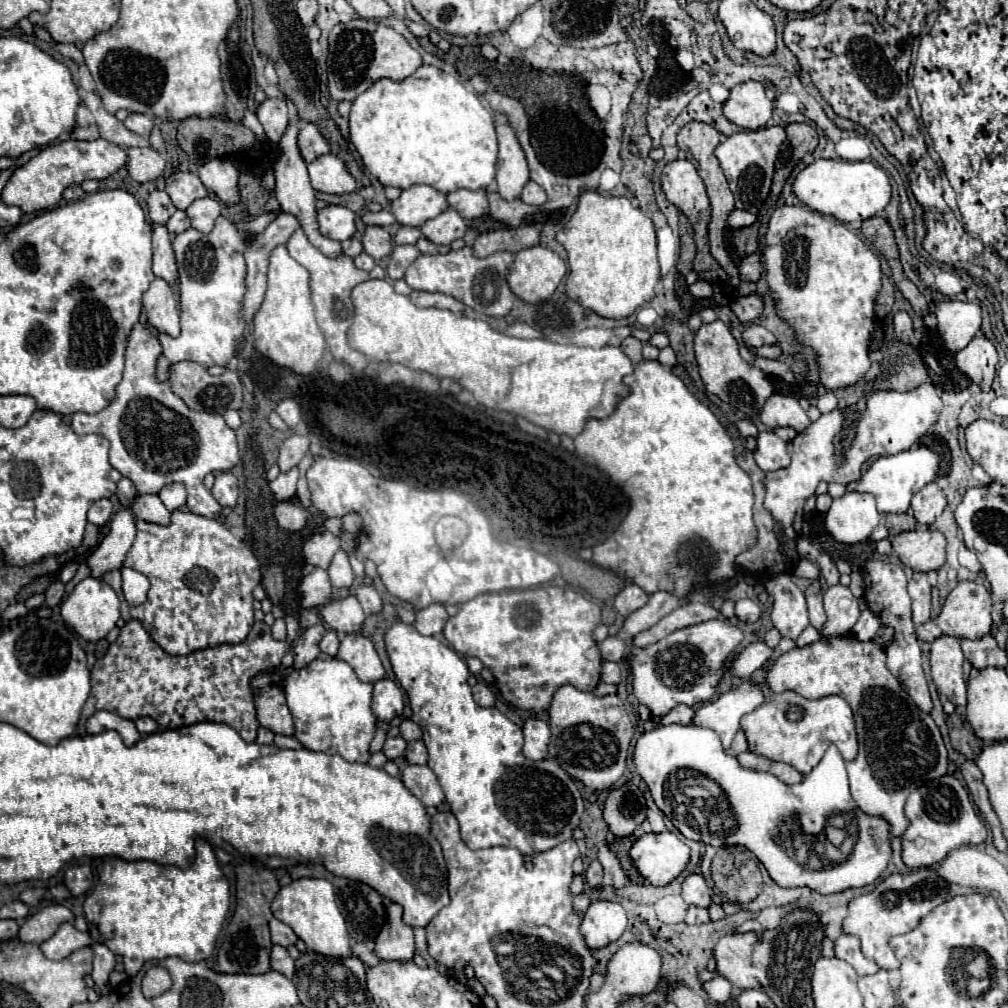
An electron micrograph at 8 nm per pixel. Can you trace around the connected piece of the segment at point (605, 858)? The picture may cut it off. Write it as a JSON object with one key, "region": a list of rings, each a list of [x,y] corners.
{"region":[[[606,844],[600,846],[598,850],[598,860],[604,868],[604,886],[614,886],[614,888],[624,888],[628,884],[628,876],[624,874],[624,870],[620,868],[618,858],[614,856],[614,852],[608,850]]]}

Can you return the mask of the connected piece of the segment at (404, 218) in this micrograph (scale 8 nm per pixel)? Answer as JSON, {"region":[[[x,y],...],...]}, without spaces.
{"region":[[[426,184],[402,190],[402,194],[390,204],[390,212],[394,214],[398,224],[416,228],[426,220],[442,214],[446,208],[446,196]]]}

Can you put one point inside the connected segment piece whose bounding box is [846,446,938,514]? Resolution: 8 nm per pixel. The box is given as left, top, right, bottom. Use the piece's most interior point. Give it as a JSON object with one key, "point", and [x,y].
{"point":[893,480]}

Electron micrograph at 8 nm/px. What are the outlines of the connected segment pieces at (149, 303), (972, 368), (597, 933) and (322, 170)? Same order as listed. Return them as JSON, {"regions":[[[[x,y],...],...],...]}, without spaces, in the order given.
{"regions":[[[[154,278],[150,282],[150,288],[144,292],[142,298],[148,324],[154,326],[160,332],[166,332],[170,336],[178,336],[180,332],[180,320],[178,320],[178,300],[174,288],[166,284],[162,278]]],[[[976,334],[972,342],[960,350],[956,356],[956,366],[974,382],[980,386],[980,390],[988,392],[994,380],[994,366],[998,362],[998,354],[994,344],[984,336]]],[[[606,900],[592,902],[586,914],[582,916],[580,924],[580,932],[592,950],[604,948],[610,942],[618,940],[624,928],[626,928],[624,908],[616,902],[606,902]]],[[[324,154],[308,164],[312,188],[326,194],[350,194],[356,190],[356,180],[346,170],[344,162],[334,154]]]]}

